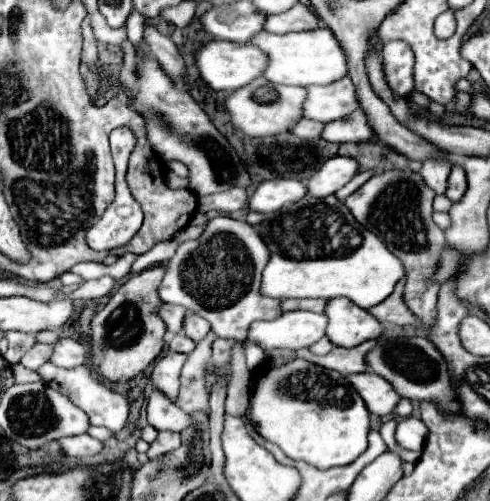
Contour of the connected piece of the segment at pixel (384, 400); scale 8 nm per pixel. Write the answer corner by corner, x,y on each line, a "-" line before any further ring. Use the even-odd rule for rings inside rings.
362,372
348,376
350,384
358,390
358,394
364,398
368,410
376,416
392,414
396,404
400,402
398,392
394,392
392,384
388,380
382,380
382,376
374,372

